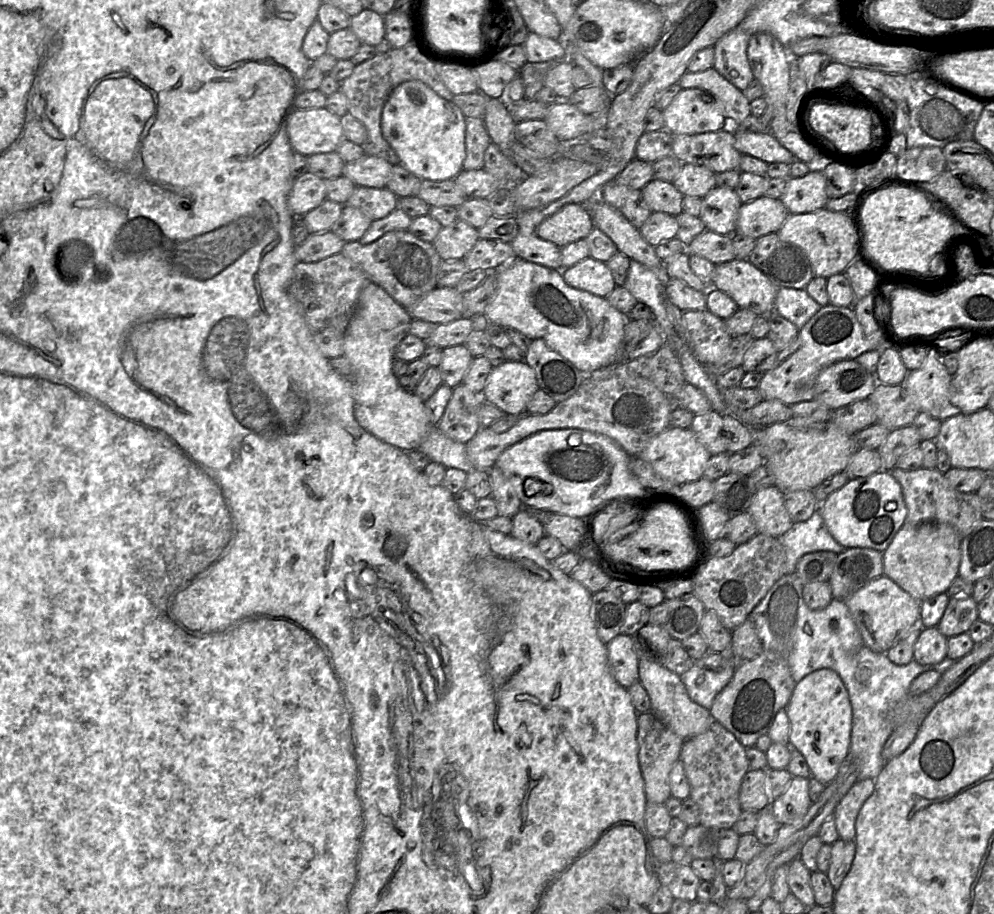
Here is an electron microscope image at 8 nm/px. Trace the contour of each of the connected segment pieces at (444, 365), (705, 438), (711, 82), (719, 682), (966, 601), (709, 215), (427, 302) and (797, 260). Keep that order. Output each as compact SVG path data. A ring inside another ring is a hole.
M463 344L443 349L438 366L443 383L451 388L462 384L473 359L474 357Z
M711 410L706 414L694 415L690 429L711 456L727 452L723 415L720 413Z
M714 67L701 72L686 71L678 83L683 89L703 89L718 99L729 124L739 124L751 114L750 101L743 91L730 83Z
M731 654L728 664L721 670L709 670L694 663L681 676L689 697L698 705L710 709L717 694L729 683L737 667Z
M952 596L936 627L949 638L967 632L977 619L978 603L971 596Z
M716 186L702 198L700 218L706 229L732 235L736 231L741 205L735 189Z
M436 287L405 309L413 319L436 325L448 323L463 316L463 294L454 287Z
M769 233L756 240L747 258L778 287L804 289L814 277L810 261L796 245Z

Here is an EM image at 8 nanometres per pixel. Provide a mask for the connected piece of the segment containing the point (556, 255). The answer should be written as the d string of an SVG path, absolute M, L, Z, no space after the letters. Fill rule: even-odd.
M518 233L511 242L515 257L548 268L562 270L561 248L554 243L540 238L536 233L524 235Z

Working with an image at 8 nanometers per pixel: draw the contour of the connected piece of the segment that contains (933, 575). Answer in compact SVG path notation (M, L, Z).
M905 522L883 551L883 575L893 580L918 602L946 593L958 577L961 562L961 537L949 524Z

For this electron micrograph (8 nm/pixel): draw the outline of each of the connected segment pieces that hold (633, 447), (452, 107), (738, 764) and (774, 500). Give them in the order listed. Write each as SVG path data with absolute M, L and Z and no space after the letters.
M669 345L639 358L629 359L601 370L593 375L587 374L577 391L568 399L561 401L547 414L523 414L509 430L495 433L489 427L482 427L466 444L466 454L473 469L489 470L495 466L500 454L508 447L542 430L577 428L607 436L616 442L631 457L639 457L647 443L670 427L672 403L670 397L686 384L681 363Z
M422 81L403 82L391 92L382 110L381 129L383 136L399 157L400 164L422 180L455 179L463 170L466 157L466 117L457 105L439 96Z
M714 721L705 732L684 741L680 760L684 763L690 784L690 797L700 809L700 824L718 830L733 828L742 812L740 804L742 780L747 771L750 770L746 748L731 732L726 730L719 722Z
M776 486L756 491L748 512L756 524L757 532L779 537L791 528L794 521L785 507L784 497L785 493Z

